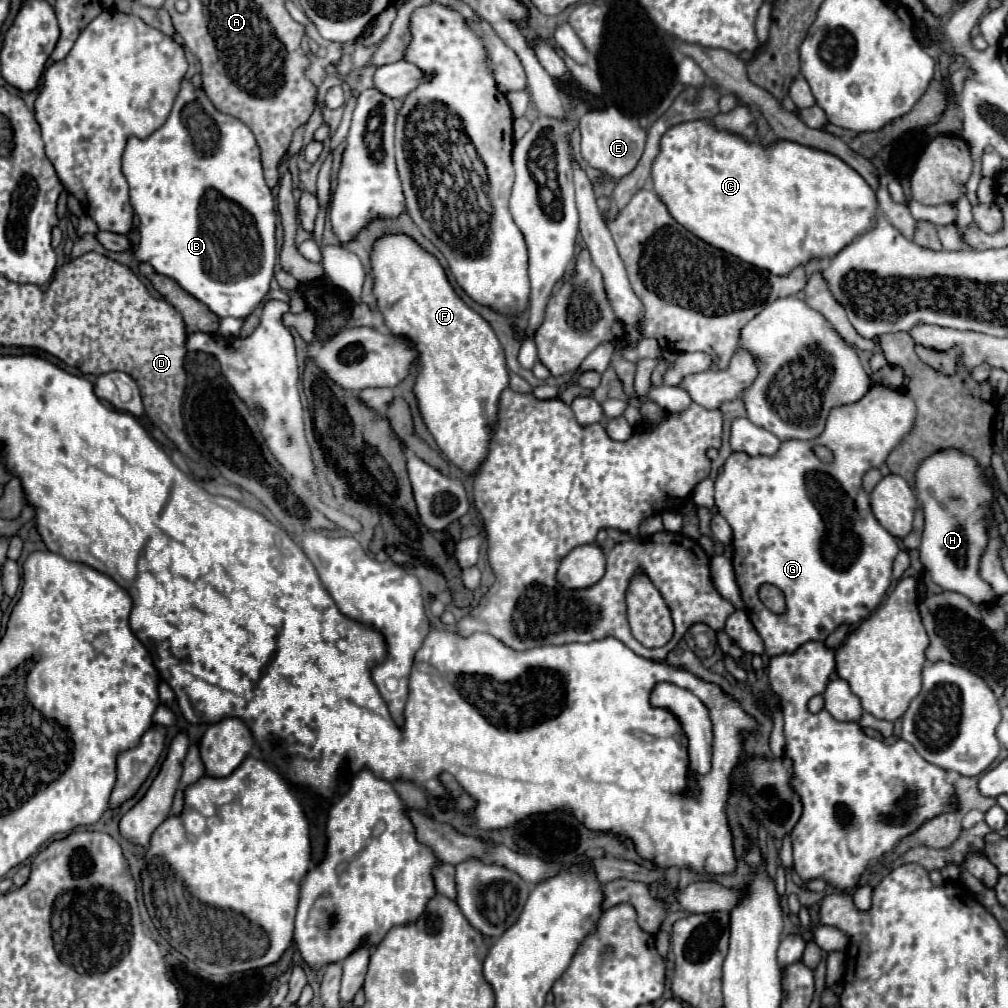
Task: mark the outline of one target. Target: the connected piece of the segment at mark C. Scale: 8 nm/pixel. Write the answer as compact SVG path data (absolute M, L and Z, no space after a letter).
M689 121L669 129L661 139L661 151L653 163L651 179L655 193L685 229L705 243L773 275L789 275L811 259L835 257L857 235L873 229L879 207L869 183L839 157L805 149L791 141L775 141L767 147L747 143L741 137L713 129L709 121Z

